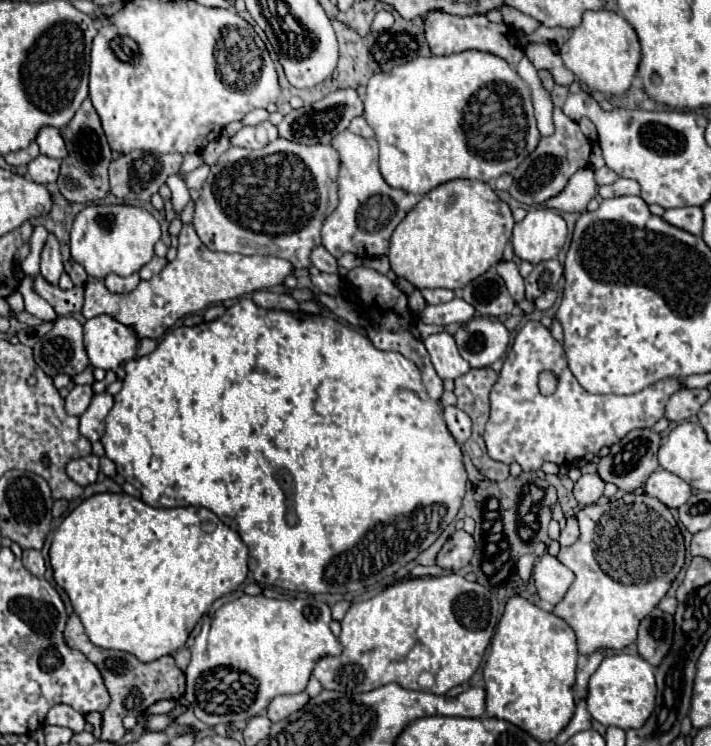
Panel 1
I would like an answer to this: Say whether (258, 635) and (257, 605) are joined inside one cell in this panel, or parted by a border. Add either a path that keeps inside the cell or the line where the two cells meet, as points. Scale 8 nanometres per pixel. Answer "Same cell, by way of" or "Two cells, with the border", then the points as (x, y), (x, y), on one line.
Same cell, by way of (260, 619)

